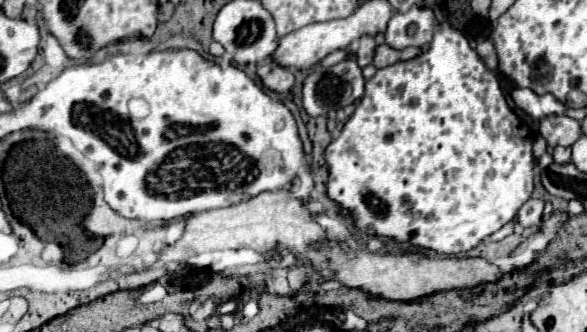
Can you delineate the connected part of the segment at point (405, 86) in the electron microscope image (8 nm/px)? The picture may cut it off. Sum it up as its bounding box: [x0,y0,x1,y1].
[325,21,537,255]

